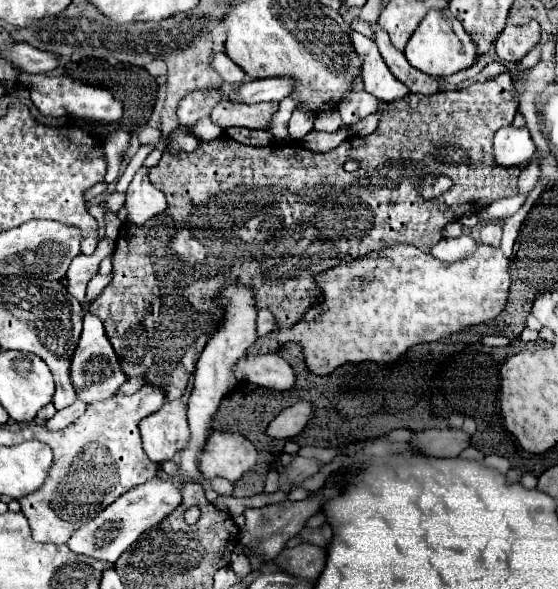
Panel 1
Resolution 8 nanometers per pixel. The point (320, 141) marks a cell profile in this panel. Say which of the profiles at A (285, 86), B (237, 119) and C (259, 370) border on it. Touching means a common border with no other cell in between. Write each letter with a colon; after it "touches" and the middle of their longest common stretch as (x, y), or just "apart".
A: apart
B: apart
C: apart

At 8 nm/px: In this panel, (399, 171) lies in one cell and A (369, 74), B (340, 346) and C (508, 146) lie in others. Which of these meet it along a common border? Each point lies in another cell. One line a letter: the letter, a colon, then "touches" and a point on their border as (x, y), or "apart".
A: touches (398, 98)
B: touches (345, 263)
C: touches (492, 149)

